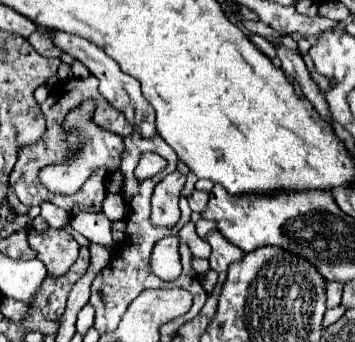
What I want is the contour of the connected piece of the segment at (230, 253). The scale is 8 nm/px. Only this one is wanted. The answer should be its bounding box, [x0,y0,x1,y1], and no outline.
[205,231,245,287]

